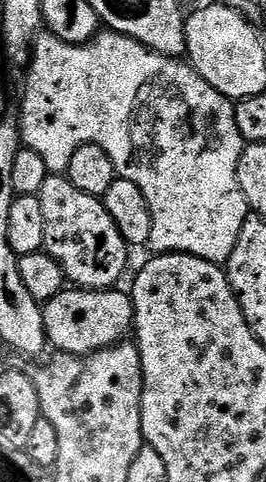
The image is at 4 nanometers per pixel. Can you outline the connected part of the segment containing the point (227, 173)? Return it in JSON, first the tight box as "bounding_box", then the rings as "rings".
{"bounding_box":[23,32,249,264],"rings":[[[49,32],[40,33],[33,47],[31,61],[26,67],[27,91],[23,94],[23,102],[27,106],[64,106],[67,110],[75,110],[67,118],[67,135],[59,146],[60,159],[66,160],[77,152],[77,148],[85,142],[92,142],[105,152],[109,152],[109,160],[113,160],[113,168],[118,177],[125,180],[133,180],[137,188],[141,188],[141,196],[149,204],[149,212],[153,216],[153,232],[149,243],[150,249],[155,254],[192,254],[198,258],[204,258],[210,262],[226,264],[231,258],[233,248],[241,236],[241,228],[248,220],[249,207],[245,200],[245,192],[241,192],[241,184],[237,184],[237,164],[241,160],[241,152],[244,148],[243,137],[237,128],[237,116],[235,115],[235,102],[230,98],[221,96],[217,88],[213,88],[205,82],[200,74],[186,61],[171,58],[167,54],[158,54],[150,50],[145,44],[133,40],[124,34],[114,32],[100,32],[90,42],[82,46],[74,46]]]}

